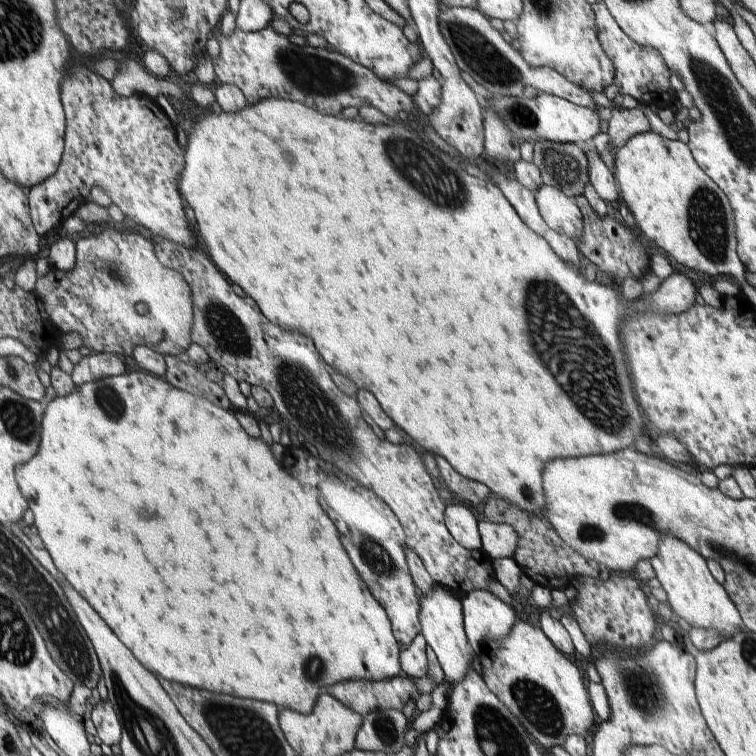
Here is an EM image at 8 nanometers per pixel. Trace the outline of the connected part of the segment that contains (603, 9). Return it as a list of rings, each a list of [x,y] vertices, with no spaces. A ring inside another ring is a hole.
[[[596,2],[592,6],[595,14],[595,23],[599,32],[599,41],[603,46],[603,49],[606,51],[606,54],[611,58],[615,66],[615,84],[619,86],[619,92],[622,96],[632,96],[636,98],[638,103],[645,103],[649,106],[656,105],[661,108],[672,108],[677,101],[676,92],[670,86],[670,75],[671,70],[668,68],[668,65],[665,63],[665,60],[662,58],[662,55],[655,49],[650,47],[645,47],[639,44],[636,44],[621,28],[618,26],[616,20],[608,7],[605,5],[605,2]]]

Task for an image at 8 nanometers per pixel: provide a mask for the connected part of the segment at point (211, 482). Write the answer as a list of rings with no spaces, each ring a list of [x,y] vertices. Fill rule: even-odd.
[[[144,370],[84,383],[68,396],[57,396],[52,402],[45,405],[43,432],[41,433],[41,440],[44,440],[44,448],[40,448],[40,456],[36,456],[36,460],[19,465],[16,470],[16,476],[17,483],[20,484],[23,495],[25,498],[28,496],[28,500],[32,500],[34,524],[38,526],[40,538],[44,540],[44,548],[50,552],[56,568],[62,572],[62,575],[66,576],[65,580],[80,593],[80,596],[83,596],[88,601],[88,604],[91,604],[92,608],[107,621],[110,628],[116,633],[116,636],[119,636],[119,639],[135,653],[138,660],[146,668],[168,680],[176,681],[183,685],[199,689],[204,688],[204,690],[210,692],[228,692],[230,696],[244,696],[244,699],[252,698],[252,700],[274,703],[279,708],[295,709],[296,712],[307,715],[315,708],[319,696],[335,684],[362,679],[365,681],[383,681],[404,675],[400,662],[402,646],[394,636],[390,619],[384,607],[375,599],[368,584],[356,572],[352,560],[348,558],[348,554],[346,554],[346,550],[344,550],[344,546],[340,542],[340,534],[338,534],[336,526],[332,524],[332,520],[328,518],[328,514],[322,510],[322,506],[304,492],[304,488],[300,486],[300,482],[294,480],[290,474],[284,472],[282,464],[270,452],[270,446],[266,446],[266,442],[260,440],[260,438],[250,438],[244,432],[243,425],[240,424],[239,420],[236,420],[236,417],[232,414],[232,411],[228,409],[222,410],[222,407],[214,404],[212,400],[206,397],[196,396],[191,392],[186,392],[184,389],[176,388],[163,377],[156,376],[153,373],[147,373]]]

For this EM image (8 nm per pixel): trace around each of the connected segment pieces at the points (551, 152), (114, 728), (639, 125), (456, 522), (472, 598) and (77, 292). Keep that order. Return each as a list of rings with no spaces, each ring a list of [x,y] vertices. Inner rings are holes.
[[[544,139],[534,142],[533,163],[540,169],[543,184],[561,188],[569,197],[582,195],[589,182],[588,147],[591,144],[557,143]]]
[[[102,699],[94,706],[91,711],[91,719],[103,743],[108,746],[119,744],[122,739],[123,725],[109,700]]]
[[[613,107],[608,134],[616,148],[623,147],[633,136],[648,131],[650,124],[641,109]]]
[[[450,503],[444,515],[444,520],[447,520],[447,528],[451,531],[451,535],[465,549],[482,548],[479,522],[476,521],[474,514],[464,504]]]
[[[470,591],[460,599],[468,640],[476,654],[482,655],[486,640],[505,639],[518,621],[519,614],[514,611],[514,606],[508,605],[490,591]]]
[[[116,227],[106,228],[103,234],[98,234],[98,236],[88,236],[77,239],[78,241],[75,242],[77,250],[75,267],[68,272],[64,272],[60,269],[52,269],[45,277],[38,278],[34,289],[34,291],[38,291],[39,295],[43,298],[45,309],[47,310],[53,325],[58,328],[60,334],[78,332],[84,339],[82,346],[91,348],[98,353],[114,353],[120,357],[132,355],[135,348],[140,345],[148,346],[148,348],[152,348],[152,350],[163,355],[178,356],[178,354],[185,352],[193,342],[192,330],[195,314],[192,288],[181,272],[178,272],[176,269],[171,269],[162,263],[157,255],[155,244],[152,243],[152,240],[147,240],[142,234],[135,230],[132,230],[131,232],[120,232],[120,230],[116,230]]]

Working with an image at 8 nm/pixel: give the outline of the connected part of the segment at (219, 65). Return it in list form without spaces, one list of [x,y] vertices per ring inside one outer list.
[[[272,26],[256,32],[238,31],[228,37],[217,33],[220,56],[213,60],[216,81],[222,85],[237,86],[247,98],[248,105],[264,99],[286,99],[308,105],[328,116],[341,116],[348,106],[360,108],[363,104],[377,108],[391,120],[400,112],[414,114],[417,109],[412,95],[382,80],[376,73],[350,57],[330,48],[295,45]]]

